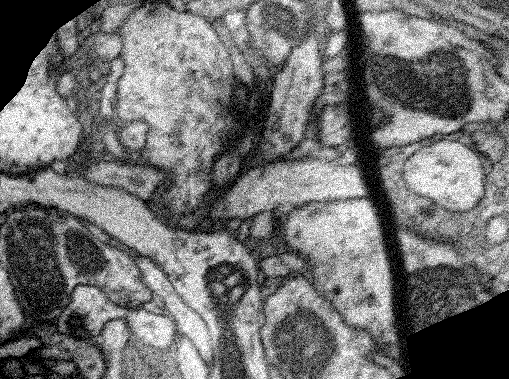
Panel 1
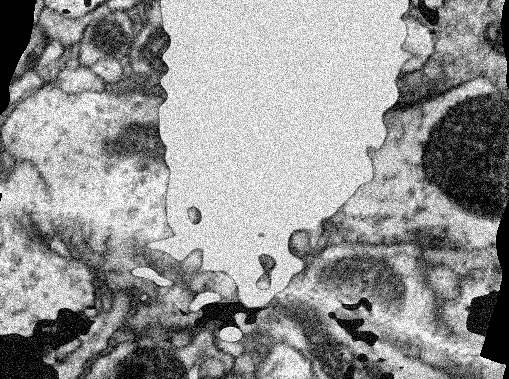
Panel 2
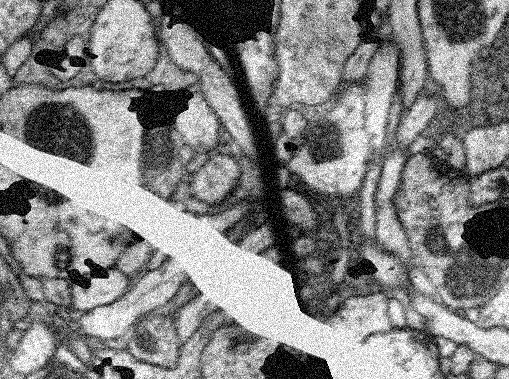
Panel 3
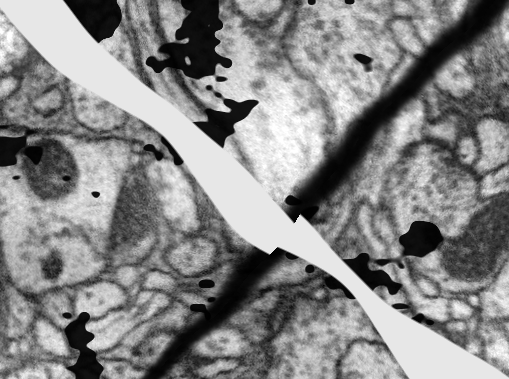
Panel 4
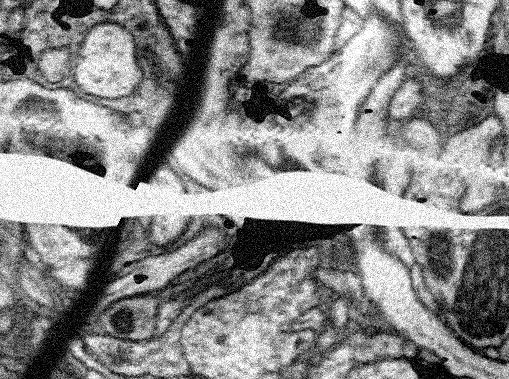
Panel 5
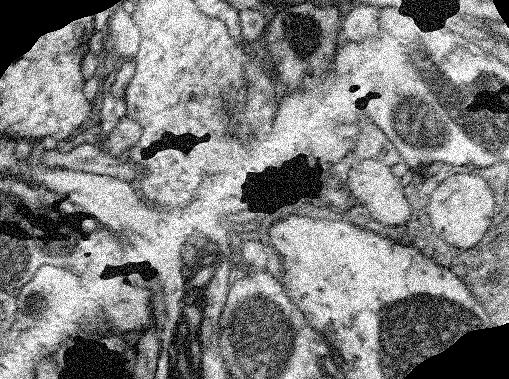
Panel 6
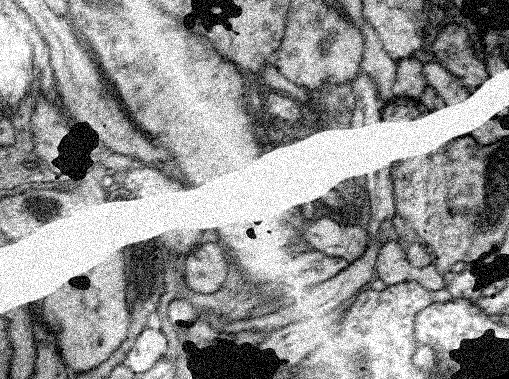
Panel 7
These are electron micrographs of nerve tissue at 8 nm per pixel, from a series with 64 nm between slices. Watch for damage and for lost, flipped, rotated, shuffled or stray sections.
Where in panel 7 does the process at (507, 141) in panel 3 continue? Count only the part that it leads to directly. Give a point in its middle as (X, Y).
(448, 87)

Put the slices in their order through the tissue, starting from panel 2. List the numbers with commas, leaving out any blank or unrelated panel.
2, 6, 1, 5, 3, 4, 7

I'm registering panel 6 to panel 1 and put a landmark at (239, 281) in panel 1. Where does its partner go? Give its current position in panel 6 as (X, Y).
(216, 255)

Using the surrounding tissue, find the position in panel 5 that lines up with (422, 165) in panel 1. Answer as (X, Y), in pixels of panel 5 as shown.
(111, 84)

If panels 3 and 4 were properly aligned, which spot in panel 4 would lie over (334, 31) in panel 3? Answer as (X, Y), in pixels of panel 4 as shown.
(370, 44)

